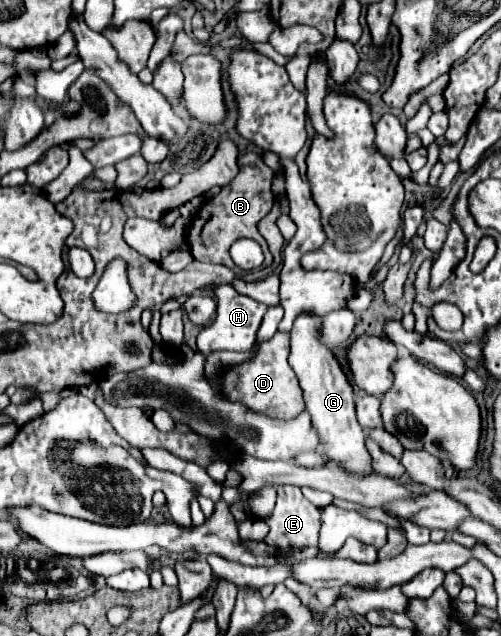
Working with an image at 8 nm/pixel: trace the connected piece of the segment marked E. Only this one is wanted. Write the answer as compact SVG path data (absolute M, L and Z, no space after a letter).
M278 486L278 500L276 500L276 508L272 512L272 516L266 520L266 524L270 526L270 532L266 536L266 542L274 548L278 548L278 552L292 552L298 548L306 548L306 546L318 546L318 530L320 530L320 508L316 508L312 502L308 502L302 492L300 486Z

